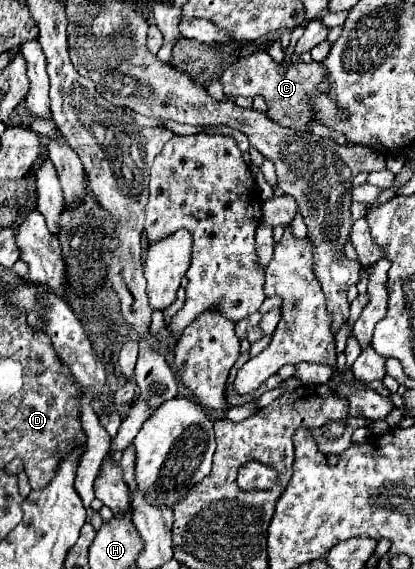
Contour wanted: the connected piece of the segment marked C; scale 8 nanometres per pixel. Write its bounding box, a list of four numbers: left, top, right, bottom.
[220,50,330,132]

